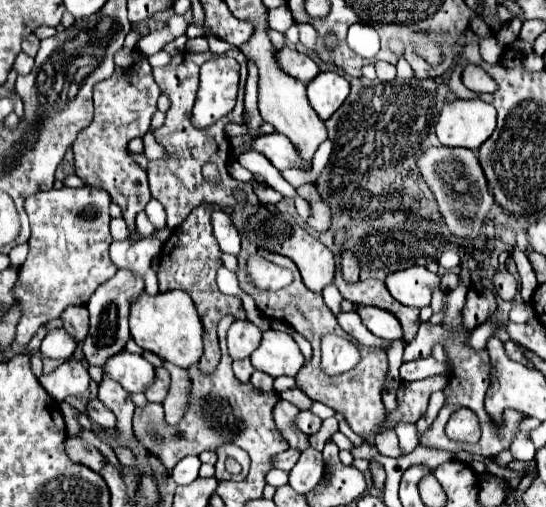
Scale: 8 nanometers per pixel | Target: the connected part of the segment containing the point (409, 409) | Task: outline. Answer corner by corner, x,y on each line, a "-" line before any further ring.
442,375
435,376
434,381
405,381
401,383
401,389
397,391
399,409
393,413
393,417
403,419
407,423
417,423
429,403
429,395
443,390
448,384
448,379

